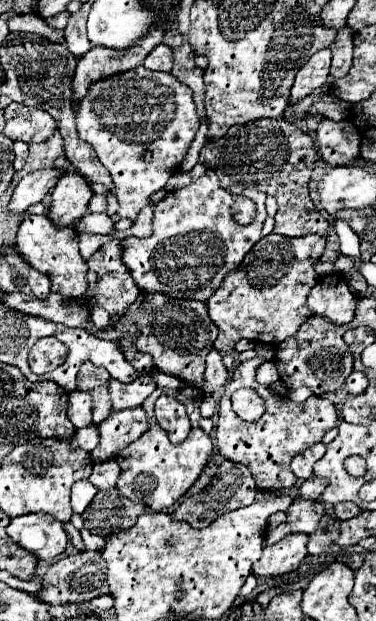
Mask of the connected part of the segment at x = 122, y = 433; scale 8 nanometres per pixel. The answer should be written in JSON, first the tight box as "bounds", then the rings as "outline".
{"bounds":[91,408,147,462],"outline":[[[131,408],[109,416],[99,424],[99,444],[91,452],[95,462],[111,460],[127,444],[137,440],[147,430],[147,416],[141,408]]]}

